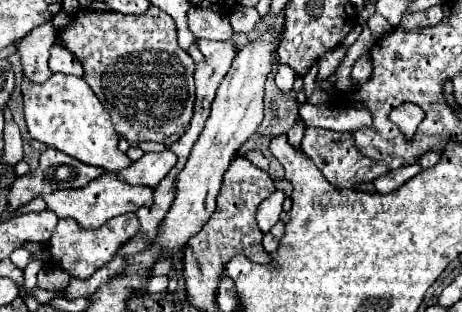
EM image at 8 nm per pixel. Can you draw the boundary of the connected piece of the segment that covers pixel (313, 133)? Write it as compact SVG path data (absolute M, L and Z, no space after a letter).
M306 127L304 137L302 137L302 149L316 163L316 167L322 171L322 175L338 189L354 189L360 183L372 183L376 177L388 173L388 167L384 167L384 163L376 163L376 161L360 155L350 133L328 131L322 127Z

